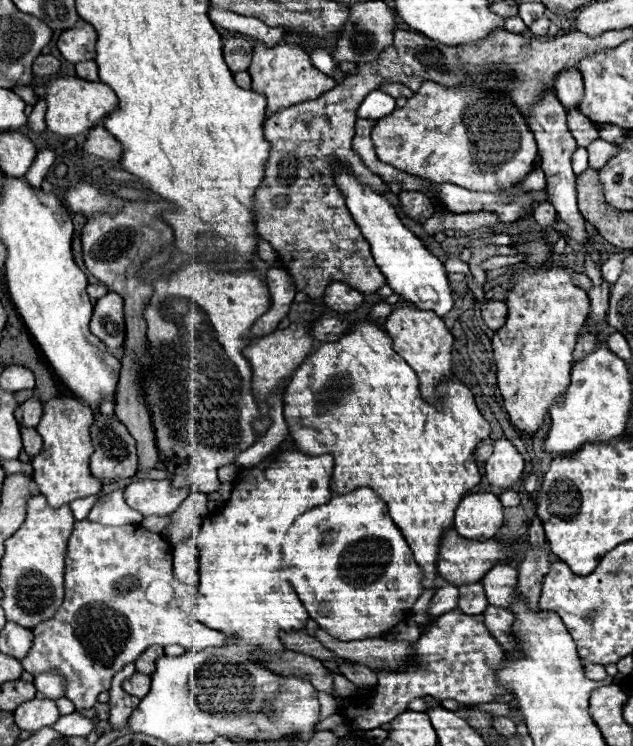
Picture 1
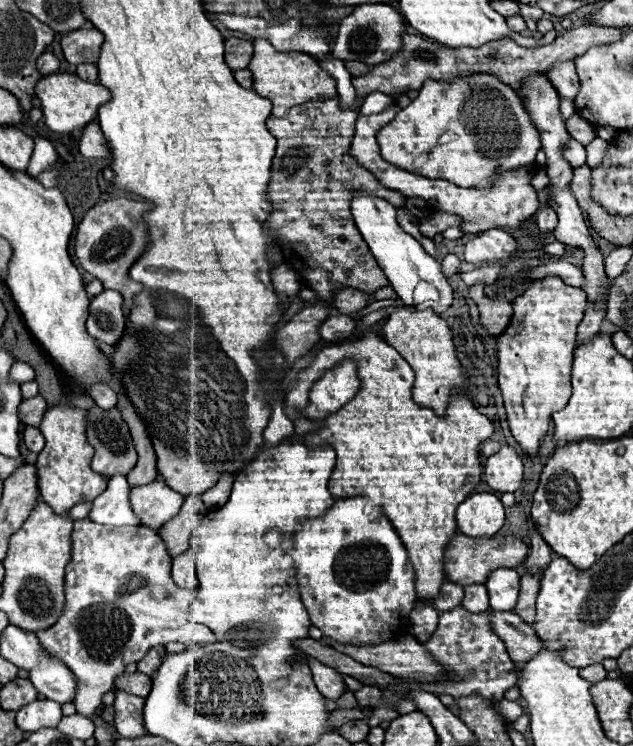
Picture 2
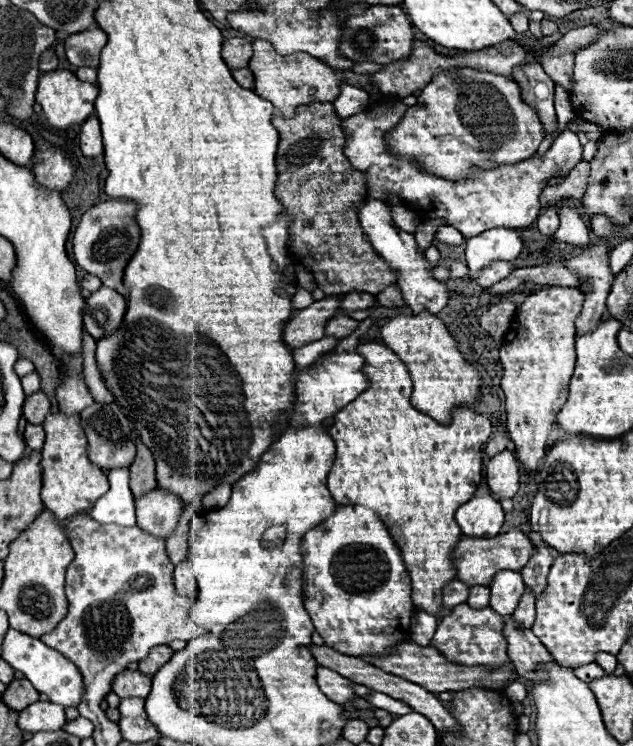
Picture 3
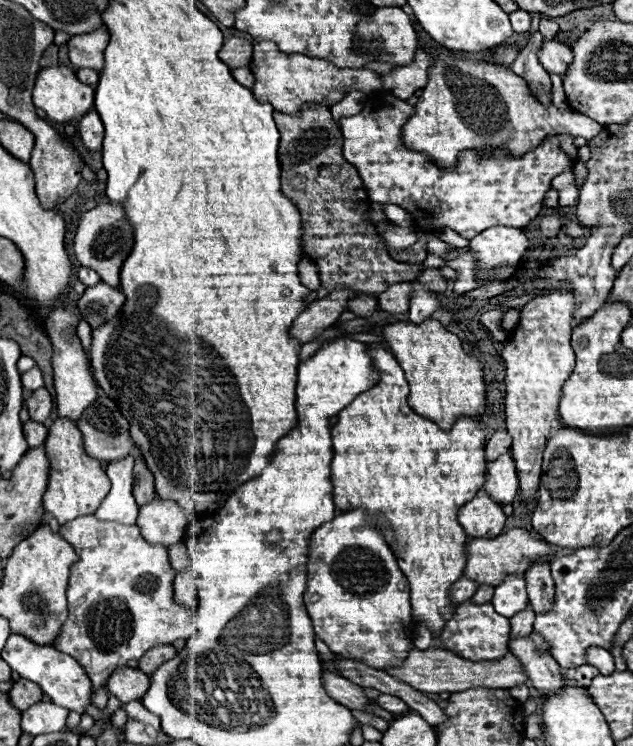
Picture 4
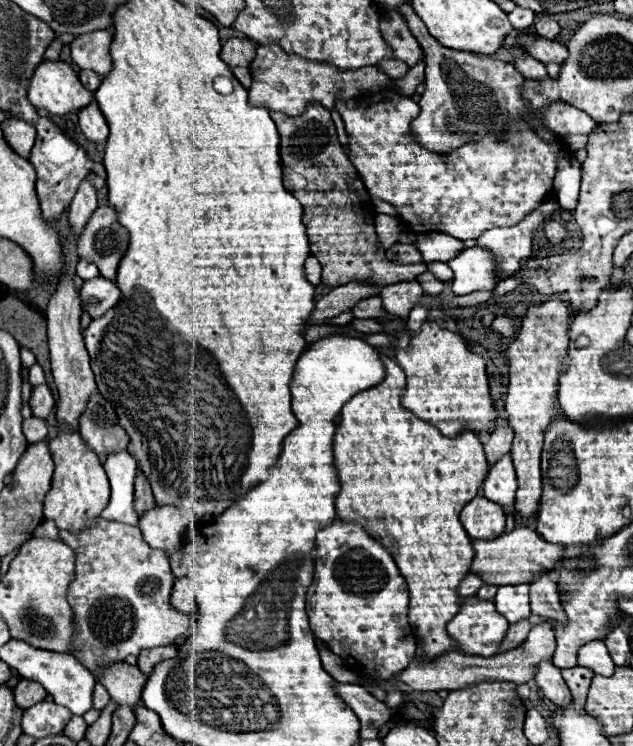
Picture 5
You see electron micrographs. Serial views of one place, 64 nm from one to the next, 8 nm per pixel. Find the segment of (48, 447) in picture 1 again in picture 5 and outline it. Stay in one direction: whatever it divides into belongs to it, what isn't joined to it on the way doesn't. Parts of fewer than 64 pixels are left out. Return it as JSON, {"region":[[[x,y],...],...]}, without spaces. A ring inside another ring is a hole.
{"region":[[[60,428],[56,438],[48,440],[52,460],[54,460],[54,476],[50,492],[44,500],[44,518],[54,520],[60,530],[80,530],[88,522],[96,520],[100,512],[108,504],[110,496],[110,484],[108,476],[100,464],[100,458],[86,448],[78,432],[70,432],[66,428]]]}

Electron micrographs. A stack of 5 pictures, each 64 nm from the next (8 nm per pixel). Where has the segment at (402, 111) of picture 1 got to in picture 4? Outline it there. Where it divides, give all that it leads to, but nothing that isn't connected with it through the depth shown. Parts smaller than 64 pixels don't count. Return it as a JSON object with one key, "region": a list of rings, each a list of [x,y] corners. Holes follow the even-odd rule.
{"region":[[[424,30],[420,32],[424,48],[436,58],[436,62],[430,68],[430,80],[414,106],[414,114],[402,126],[400,138],[408,150],[426,154],[430,162],[438,164],[438,168],[456,168],[458,156],[466,150],[474,150],[478,154],[500,150],[516,158],[540,146],[546,136],[574,134],[590,140],[602,130],[598,122],[574,110],[562,114],[556,106],[544,108],[530,96],[526,82],[512,74],[510,68],[504,70],[482,60],[458,58],[456,52],[438,46]]]}

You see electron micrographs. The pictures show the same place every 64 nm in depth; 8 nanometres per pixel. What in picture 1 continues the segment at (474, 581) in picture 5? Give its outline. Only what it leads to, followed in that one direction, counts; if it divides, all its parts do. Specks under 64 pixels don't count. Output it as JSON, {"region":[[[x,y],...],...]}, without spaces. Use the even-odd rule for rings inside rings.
{"region":[[[446,584],[444,588],[436,590],[434,598],[428,604],[428,614],[430,616],[442,616],[442,614],[454,610],[456,602],[458,602],[458,588],[454,584]]]}

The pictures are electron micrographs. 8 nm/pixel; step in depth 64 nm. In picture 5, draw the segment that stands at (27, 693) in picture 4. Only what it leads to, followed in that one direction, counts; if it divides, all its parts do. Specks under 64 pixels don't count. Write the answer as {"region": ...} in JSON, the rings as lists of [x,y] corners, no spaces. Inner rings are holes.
{"region":[[[24,678],[16,684],[14,688],[14,702],[20,706],[20,708],[30,708],[38,702],[42,702],[46,698],[46,690],[42,690],[42,686],[38,686],[38,682],[26,682]]]}

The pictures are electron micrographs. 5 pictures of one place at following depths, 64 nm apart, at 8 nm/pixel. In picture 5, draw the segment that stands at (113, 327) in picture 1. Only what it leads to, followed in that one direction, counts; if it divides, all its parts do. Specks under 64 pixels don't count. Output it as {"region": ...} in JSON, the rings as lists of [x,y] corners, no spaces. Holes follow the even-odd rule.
{"region":[[[94,278],[90,282],[84,282],[82,290],[80,290],[80,300],[82,300],[82,308],[90,314],[92,320],[102,318],[112,306],[116,306],[116,302],[120,302],[122,294],[118,290],[118,286],[106,278]]]}

